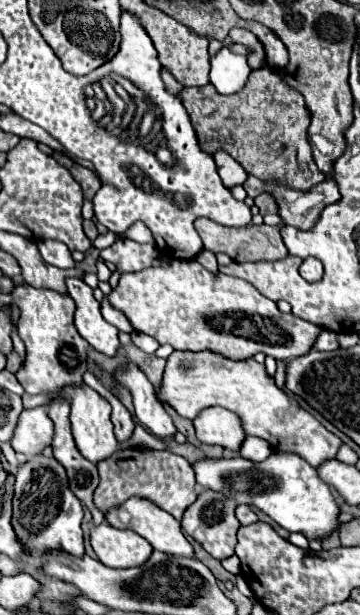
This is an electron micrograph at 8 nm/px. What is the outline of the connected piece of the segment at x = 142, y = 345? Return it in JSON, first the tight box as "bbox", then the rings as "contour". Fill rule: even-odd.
{"bbox":[130,331,160,353],"contour":[[[134,331],[130,337],[132,337],[134,345],[136,345],[138,349],[142,349],[144,353],[154,353],[154,351],[160,347],[160,345],[158,345],[158,341],[156,341],[154,337],[150,337],[150,335],[144,335],[144,333]]]}

